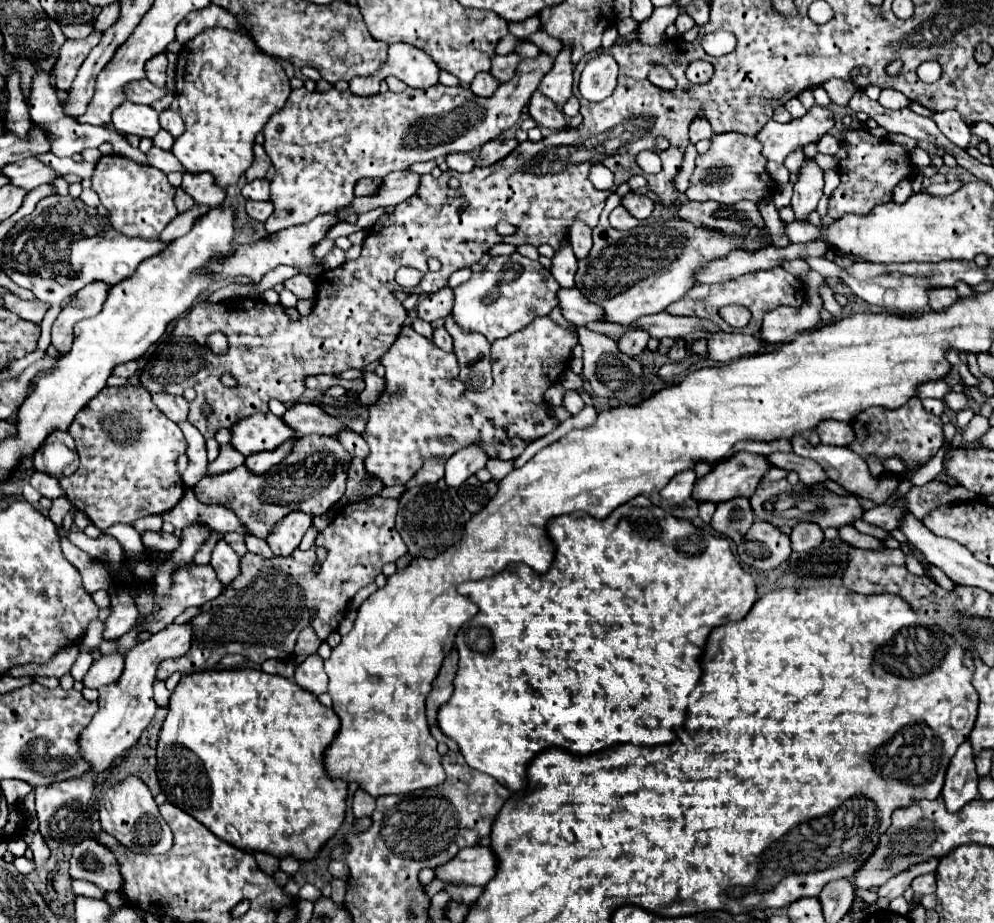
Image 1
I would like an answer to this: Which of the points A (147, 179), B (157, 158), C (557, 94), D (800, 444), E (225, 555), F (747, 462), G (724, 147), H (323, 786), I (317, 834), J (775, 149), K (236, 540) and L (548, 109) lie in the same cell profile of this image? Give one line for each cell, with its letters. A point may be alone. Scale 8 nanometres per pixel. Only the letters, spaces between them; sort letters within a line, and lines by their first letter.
A
B
C
D
E
F
G
H I
J
K
L

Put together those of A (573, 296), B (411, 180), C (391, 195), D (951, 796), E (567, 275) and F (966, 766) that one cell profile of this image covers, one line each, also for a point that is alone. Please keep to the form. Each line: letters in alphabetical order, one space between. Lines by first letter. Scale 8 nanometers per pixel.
A
B C
D F
E

